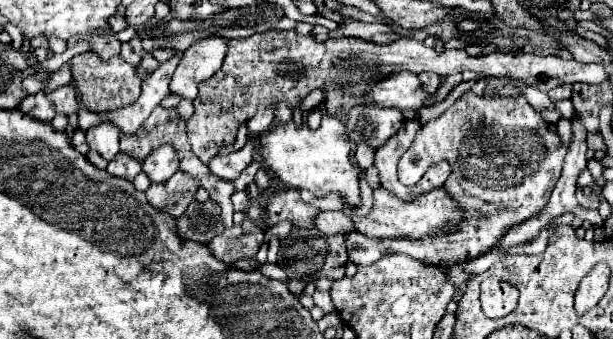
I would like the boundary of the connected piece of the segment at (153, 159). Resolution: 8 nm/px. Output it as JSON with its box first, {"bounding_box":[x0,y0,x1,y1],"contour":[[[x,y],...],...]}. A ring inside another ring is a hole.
{"bounding_box":[143,145,179,183],"contour":[[[161,145],[143,161],[143,171],[151,179],[151,183],[167,181],[179,169],[179,159],[175,157],[175,149],[171,145]]]}

